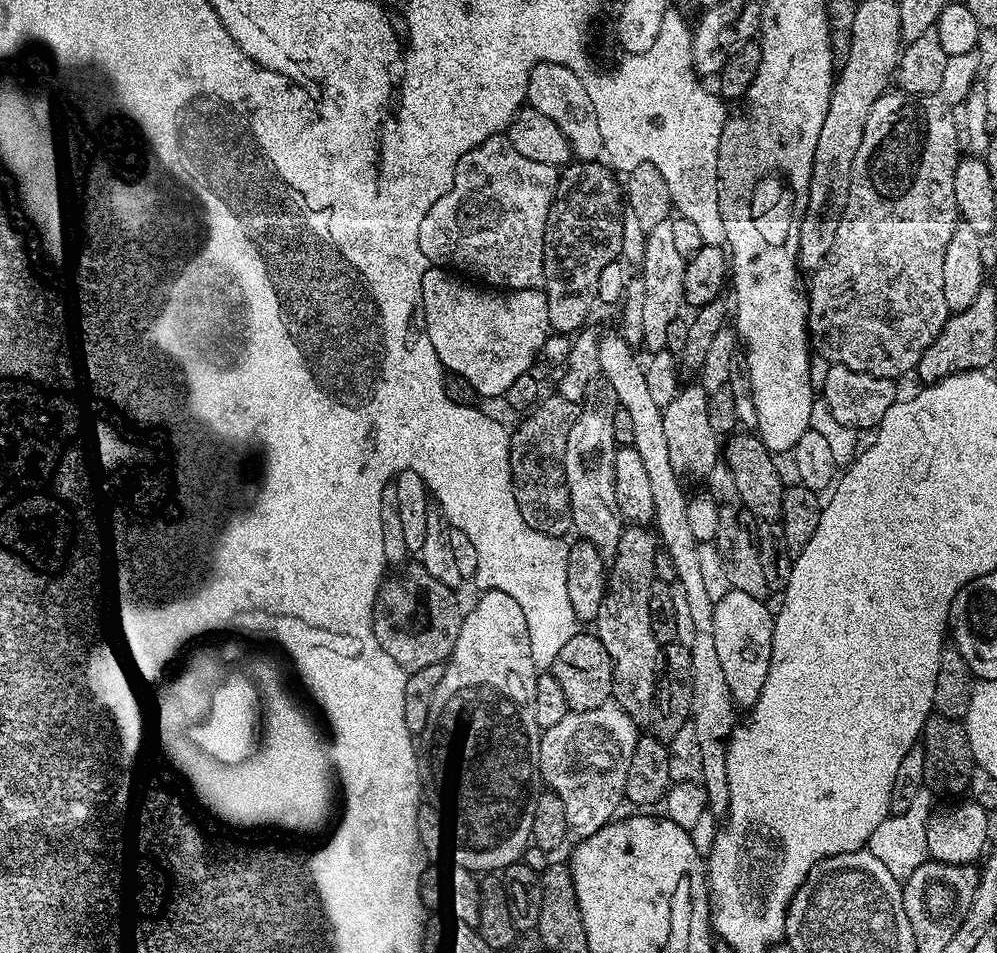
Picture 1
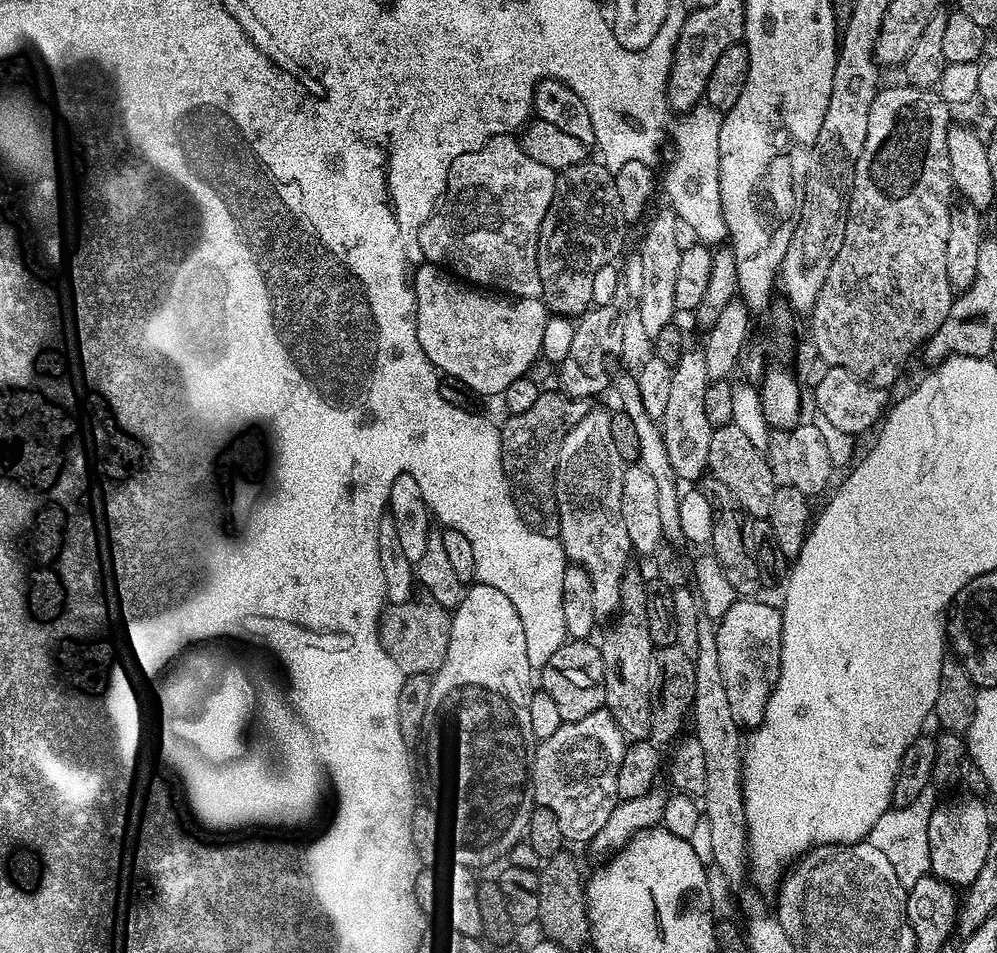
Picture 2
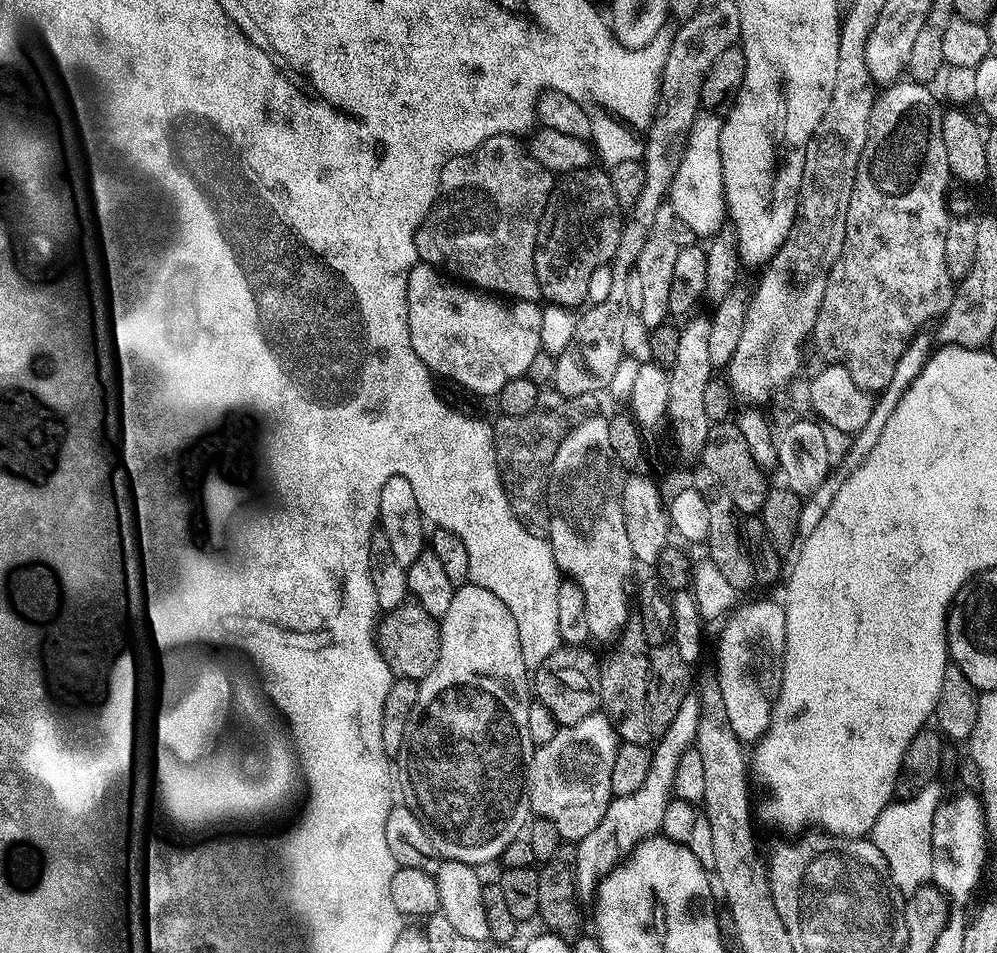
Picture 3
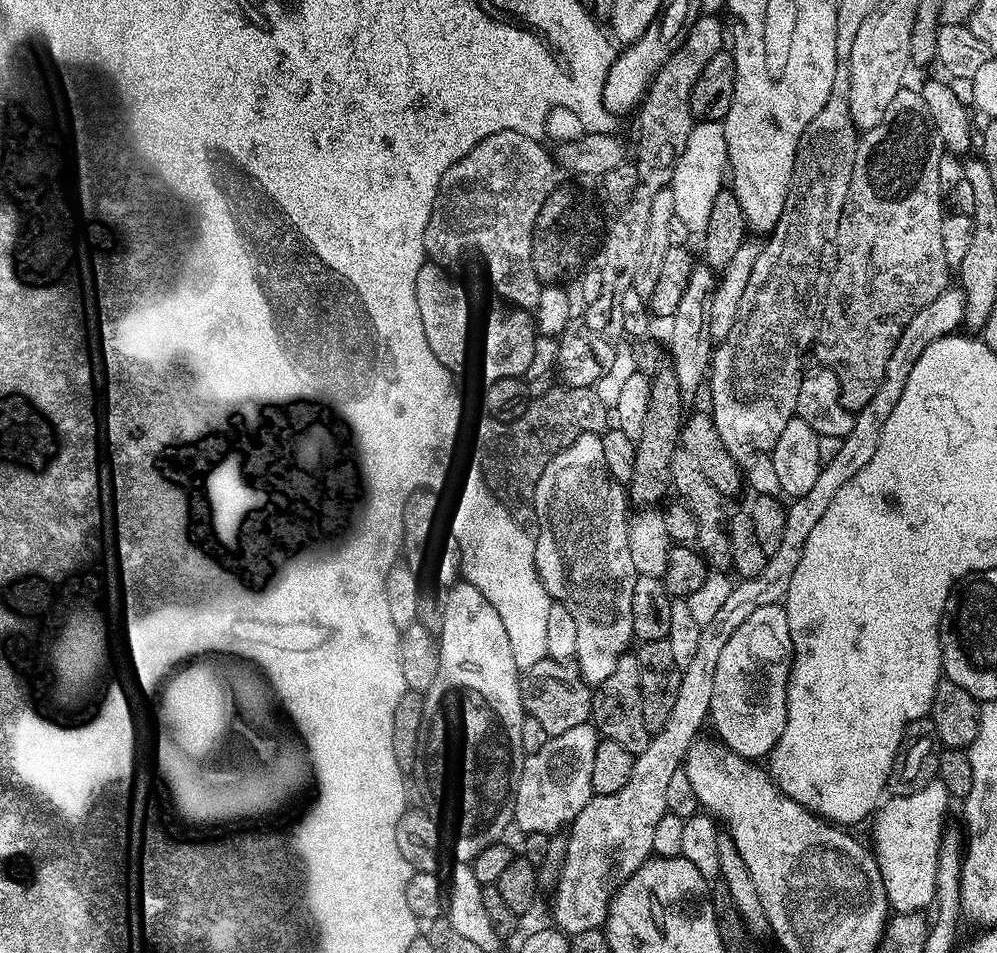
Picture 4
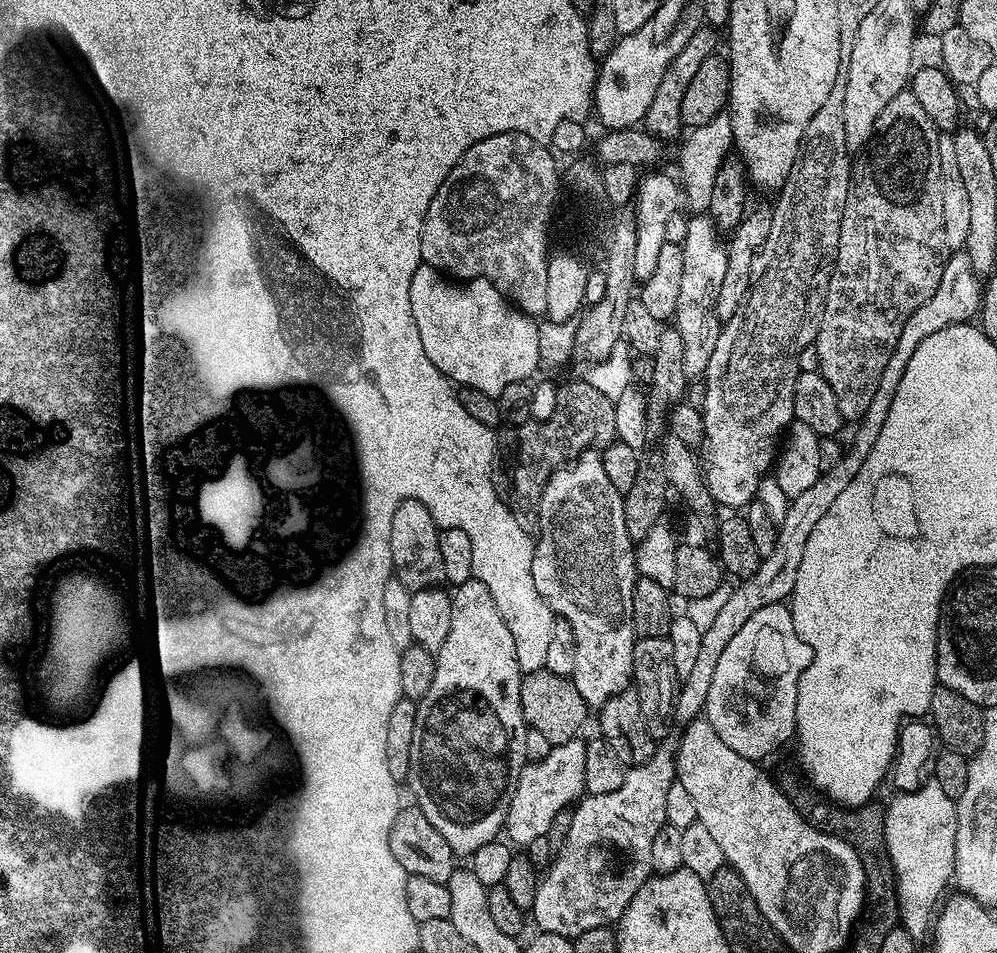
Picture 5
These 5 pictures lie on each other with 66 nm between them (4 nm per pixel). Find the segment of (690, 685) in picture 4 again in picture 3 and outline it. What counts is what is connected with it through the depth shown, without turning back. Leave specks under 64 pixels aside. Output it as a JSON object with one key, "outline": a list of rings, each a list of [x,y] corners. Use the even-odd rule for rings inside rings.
{"outline":[[[928,330],[917,332],[906,346],[906,350],[902,350],[902,358],[898,358],[898,364],[894,366],[894,374],[890,377],[890,386],[883,388],[875,397],[870,418],[867,419],[866,426],[862,426],[862,430],[858,430],[852,436],[845,458],[829,471],[828,476],[822,482],[822,486],[818,486],[818,490],[814,490],[809,496],[803,497],[796,523],[797,533],[801,537],[809,536],[814,530],[814,526],[818,526],[818,522],[822,522],[826,510],[830,510],[830,502],[834,502],[834,494],[838,494],[838,489],[842,487],[842,482],[846,482],[846,478],[850,478],[850,474],[854,474],[854,470],[858,470],[858,466],[862,466],[862,462],[866,462],[870,450],[874,450],[874,446],[878,443],[878,438],[882,435],[882,430],[886,427],[890,414],[894,414],[898,402],[902,402],[902,394],[906,394],[906,390],[914,382],[914,378],[918,378],[918,374],[926,366],[926,362],[932,356],[933,351],[934,336]],[[695,691],[688,692],[682,701],[682,706],[678,709],[678,714],[674,717],[674,722],[666,726],[666,734],[659,736],[651,749],[650,770],[647,771],[646,780],[642,782],[642,786],[638,786],[634,794],[617,796],[609,800],[594,830],[590,830],[590,834],[586,834],[578,841],[576,844],[577,897],[595,897],[596,889],[600,887],[602,881],[623,864],[644,840],[659,833],[662,814],[666,814],[668,801],[673,799],[672,787],[674,774],[678,771],[678,761],[681,760],[682,754],[686,754],[686,750],[696,743],[701,714],[699,695]]]}

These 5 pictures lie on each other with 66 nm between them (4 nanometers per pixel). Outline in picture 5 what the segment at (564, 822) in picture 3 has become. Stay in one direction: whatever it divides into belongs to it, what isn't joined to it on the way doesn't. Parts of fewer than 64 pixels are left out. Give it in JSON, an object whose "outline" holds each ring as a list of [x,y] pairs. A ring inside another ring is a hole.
{"outline":[[[583,739],[567,740],[561,744],[553,744],[550,754],[541,760],[533,760],[524,765],[522,774],[516,783],[514,794],[510,798],[510,810],[506,821],[506,836],[513,845],[527,846],[536,838],[547,836],[554,818],[560,812],[567,812],[585,795],[586,782],[586,743]]]}

